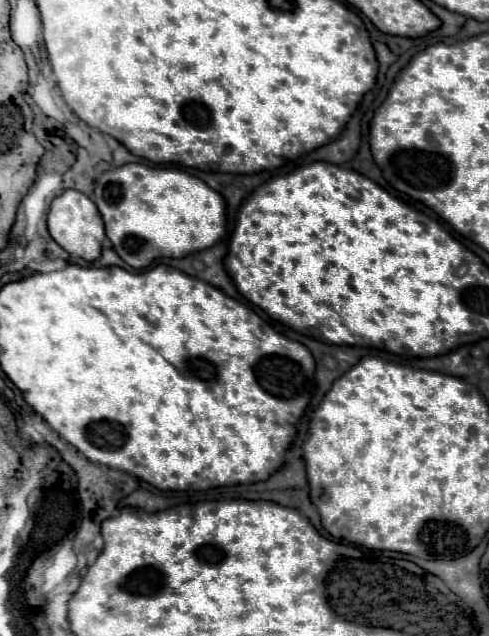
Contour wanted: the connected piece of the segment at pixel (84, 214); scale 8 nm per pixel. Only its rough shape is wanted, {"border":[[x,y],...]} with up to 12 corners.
{"border":[[83,192],[51,202],[51,238],[87,262],[101,256],[103,220]]}

